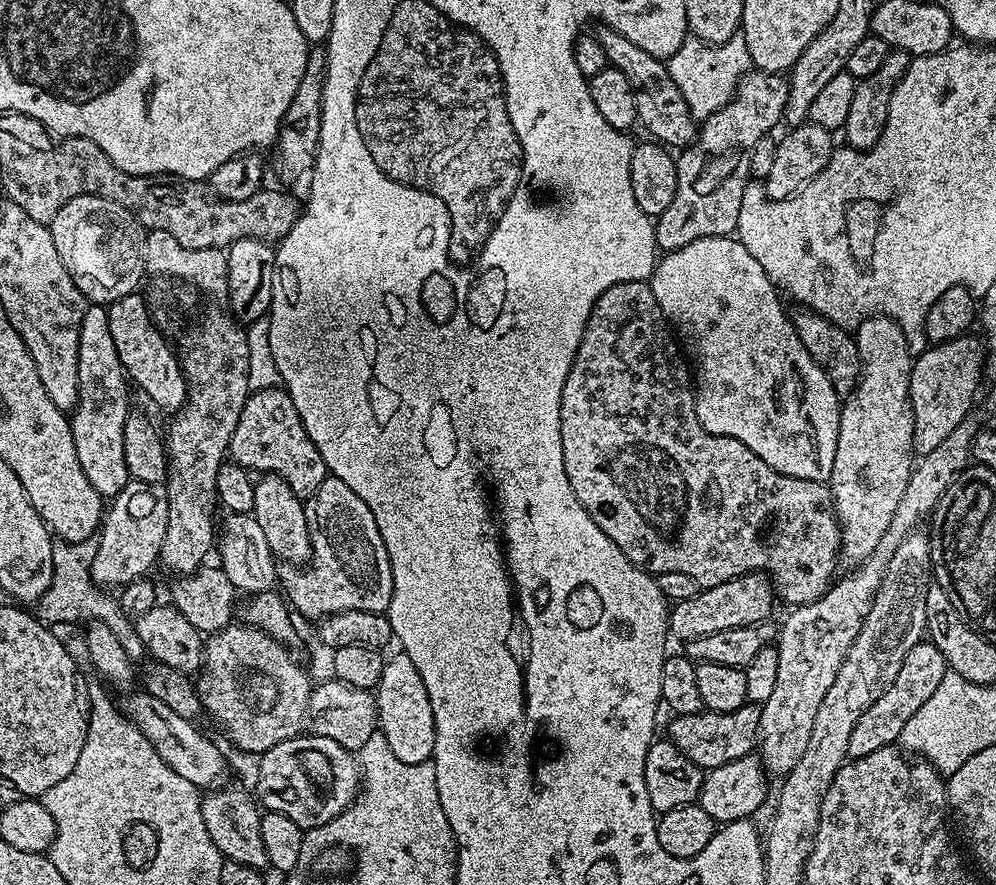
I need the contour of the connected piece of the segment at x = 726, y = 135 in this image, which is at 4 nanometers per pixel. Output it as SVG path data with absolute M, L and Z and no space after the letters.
M749 70L738 82L732 101L699 125L696 139L676 156L678 190L674 190L674 202L654 220L656 247L661 253L690 246L698 238L735 233L742 194L750 182L750 150L758 138L769 135L771 128L783 121L787 97L788 82L783 75Z

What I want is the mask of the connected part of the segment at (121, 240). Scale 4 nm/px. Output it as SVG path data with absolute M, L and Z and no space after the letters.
M97 196L70 198L50 225L54 250L62 258L62 266L72 275L74 286L93 305L109 305L137 291L140 279L146 276L144 238L146 229L122 206Z

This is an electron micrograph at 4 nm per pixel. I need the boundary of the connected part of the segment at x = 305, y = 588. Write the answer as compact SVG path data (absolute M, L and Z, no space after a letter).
M329 474L322 482L322 486L318 486L315 494L307 497L304 509L310 530L312 559L310 566L286 563L279 565L278 584L281 589L284 587L282 592L287 603L297 613L300 611L314 622L348 610L387 613L392 597L392 563L386 554L378 522L374 522L374 514L370 514L370 506L366 506L366 502L362 502L362 498L358 498L358 494L354 494L354 490L346 486L346 482Z

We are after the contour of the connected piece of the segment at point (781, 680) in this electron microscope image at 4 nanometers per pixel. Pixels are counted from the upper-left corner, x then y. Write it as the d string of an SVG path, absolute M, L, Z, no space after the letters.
M971 419L964 420L954 434L950 434L950 438L945 438L940 445L934 446L934 450L923 453L915 461L910 482L906 482L906 490L894 509L894 519L872 553L865 556L862 563L855 565L849 576L837 579L814 602L793 607L784 625L779 625L778 639L774 644L778 654L778 678L775 679L774 692L760 708L758 737L758 755L773 777L783 778L790 770L794 770L794 766L798 766L798 758L802 758L806 745L810 743L818 706L822 706L826 690L830 690L834 678L838 678L838 670L842 670L842 662L850 646L854 646L858 630L862 630L862 622L886 574L886 566L890 564L890 558L894 558L894 550L898 550L898 546L911 532L921 527L923 519L925 521L931 517L942 494L946 494L959 472L969 467L972 439L978 431L977 425L972 423Z

